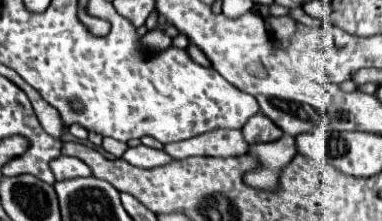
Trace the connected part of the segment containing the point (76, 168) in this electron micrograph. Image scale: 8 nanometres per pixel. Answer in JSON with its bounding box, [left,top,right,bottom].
[50,155,92,181]

